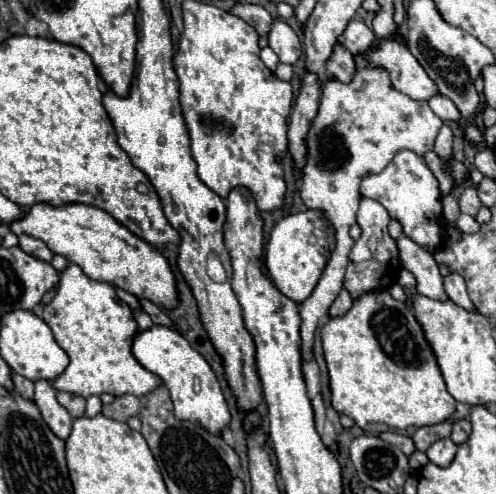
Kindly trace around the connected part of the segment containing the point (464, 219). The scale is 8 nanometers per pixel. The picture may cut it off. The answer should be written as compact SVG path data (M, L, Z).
M461 214L459 220L457 220L457 226L459 226L459 230L461 230L463 234L473 234L473 232L479 230L477 220L475 220L473 216L469 216L469 214Z

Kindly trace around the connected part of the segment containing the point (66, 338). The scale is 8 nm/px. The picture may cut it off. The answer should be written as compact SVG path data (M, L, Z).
M69 264L61 272L55 298L43 306L43 320L53 330L57 344L69 356L69 364L63 374L51 382L55 390L65 390L83 398L93 394L99 396L103 392L113 396L145 396L161 384L161 380L145 370L131 354L131 340L137 332L131 308L117 298L111 284L87 278L77 264Z

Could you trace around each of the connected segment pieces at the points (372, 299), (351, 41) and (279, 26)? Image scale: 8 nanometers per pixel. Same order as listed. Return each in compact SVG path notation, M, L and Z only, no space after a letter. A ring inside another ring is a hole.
M371 290L361 294L351 310L343 316L329 318L321 328L325 362L329 368L331 406L339 414L351 416L359 428L369 434L379 434L385 428L405 430L409 426L429 426L445 422L455 412L455 398L447 392L445 380L439 372L437 360L417 324L413 312L405 302L395 300L387 290Z
M351 20L343 32L343 46L351 54L365 52L375 40L375 34L371 28L367 28L361 20Z
M273 20L271 30L267 34L267 42L281 62L297 62L301 56L301 42L291 30L291 26L283 20Z

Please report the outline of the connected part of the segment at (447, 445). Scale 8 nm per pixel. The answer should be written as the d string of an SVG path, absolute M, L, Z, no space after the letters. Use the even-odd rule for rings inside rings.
M441 438L427 448L429 460L437 466L449 466L449 462L455 458L455 452L457 452L457 446L451 438Z

